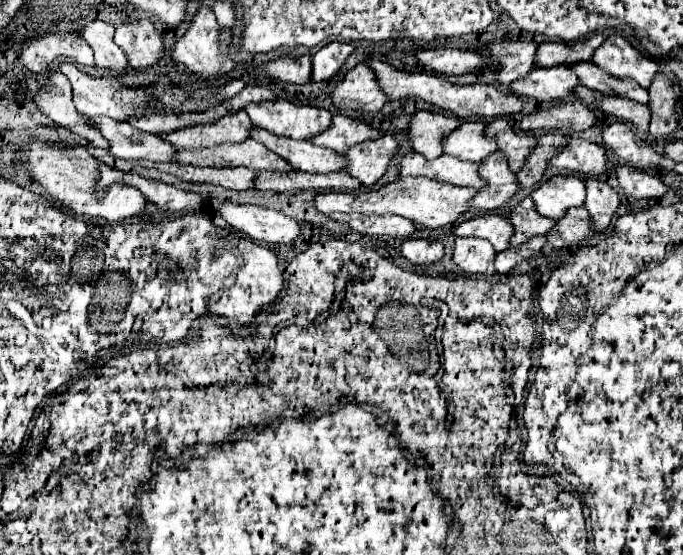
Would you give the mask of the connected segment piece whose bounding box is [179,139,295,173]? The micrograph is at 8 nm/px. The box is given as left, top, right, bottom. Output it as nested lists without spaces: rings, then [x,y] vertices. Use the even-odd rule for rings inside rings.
[[[247,139],[243,143],[223,143],[217,147],[201,149],[201,151],[179,151],[179,163],[195,165],[195,167],[249,167],[255,171],[277,171],[289,173],[295,171],[285,159],[269,151],[263,143],[255,139]]]

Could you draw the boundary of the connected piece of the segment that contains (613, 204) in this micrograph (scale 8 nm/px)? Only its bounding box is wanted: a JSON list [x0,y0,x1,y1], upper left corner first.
[585,179,621,231]

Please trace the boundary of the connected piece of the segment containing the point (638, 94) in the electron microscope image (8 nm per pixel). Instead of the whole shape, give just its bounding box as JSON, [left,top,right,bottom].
[571,63,649,105]

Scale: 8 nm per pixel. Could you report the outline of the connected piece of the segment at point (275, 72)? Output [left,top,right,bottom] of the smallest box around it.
[265,55,311,85]

